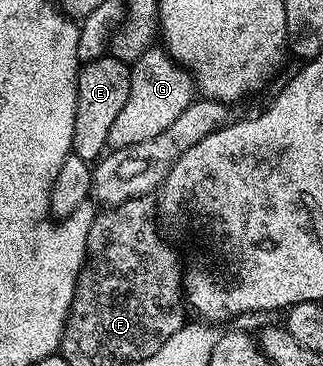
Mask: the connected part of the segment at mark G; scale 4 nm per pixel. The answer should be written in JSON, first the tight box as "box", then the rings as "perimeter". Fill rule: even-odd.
{"box":[108,46,194,149],"perimeter":[[[149,46],[145,48],[138,59],[131,61],[130,67],[132,69],[130,94],[126,97],[126,106],[122,106],[118,118],[114,118],[114,126],[110,126],[110,134],[108,135],[109,145],[113,149],[129,148],[135,144],[150,142],[154,138],[158,138],[167,128],[172,127],[172,123],[191,106],[194,99],[192,73],[188,69],[180,67],[163,47]]]}

